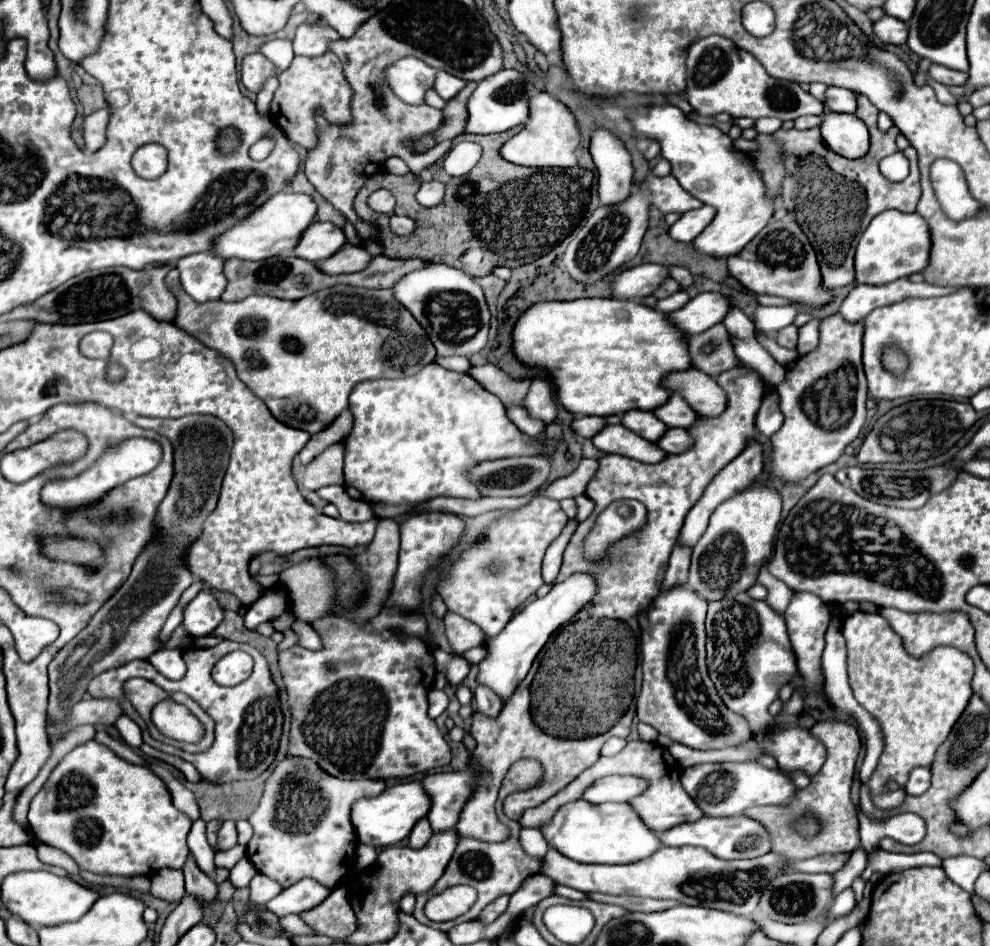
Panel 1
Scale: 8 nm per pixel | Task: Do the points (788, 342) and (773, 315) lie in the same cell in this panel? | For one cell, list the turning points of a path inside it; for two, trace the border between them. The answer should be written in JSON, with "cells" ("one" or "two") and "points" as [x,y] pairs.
{"cells":"two","points":[[774,336],[780,330],[782,330],[782,328],[786,328],[786,326],[790,326],[790,324],[794,323]]}

